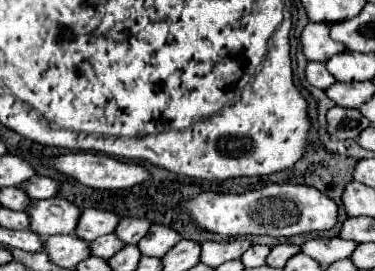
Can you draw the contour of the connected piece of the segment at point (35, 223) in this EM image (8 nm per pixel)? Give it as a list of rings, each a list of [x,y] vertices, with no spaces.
[[[49,198],[49,200],[33,200],[27,208],[31,216],[29,228],[39,236],[53,234],[75,234],[81,210],[65,200],[65,198]]]

